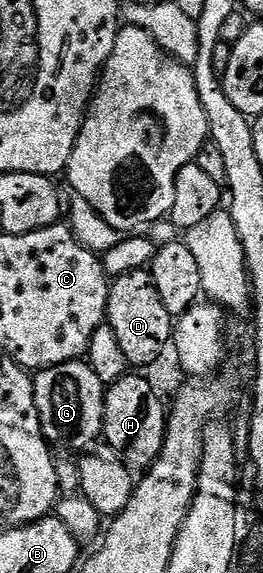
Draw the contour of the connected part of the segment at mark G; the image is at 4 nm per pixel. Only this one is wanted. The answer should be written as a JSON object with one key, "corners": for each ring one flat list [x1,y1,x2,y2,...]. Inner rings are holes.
{"corners":[[69,360,66,364,43,368,36,373,33,381,35,406,39,410,41,433,50,445,62,444,76,454,85,454,102,439,106,387,99,374,81,360]]}

